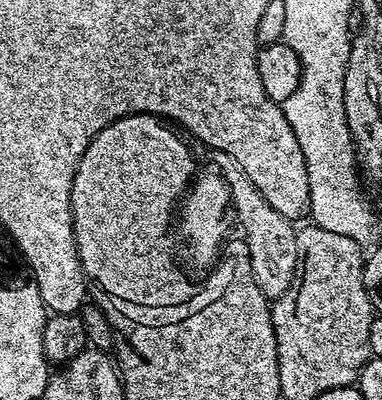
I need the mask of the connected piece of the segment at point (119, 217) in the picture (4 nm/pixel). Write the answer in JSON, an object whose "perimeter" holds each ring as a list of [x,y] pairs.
{"perimeter":[[[148,114],[119,118],[95,134],[75,170],[71,210],[77,253],[86,277],[95,280],[98,289],[107,286],[106,297],[112,298],[117,286],[133,286],[129,292],[135,292],[133,298],[139,298],[139,290],[149,290],[151,286],[141,284],[141,280],[155,280],[155,270],[159,270],[155,264],[167,264],[165,240],[175,242],[169,223],[174,223],[175,209],[195,176],[193,156],[172,130],[168,123]]]}

